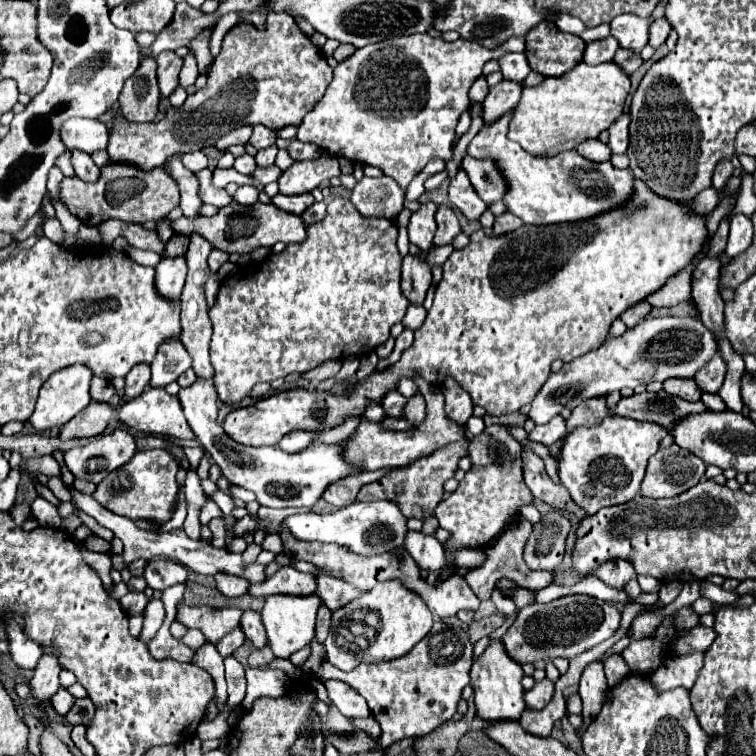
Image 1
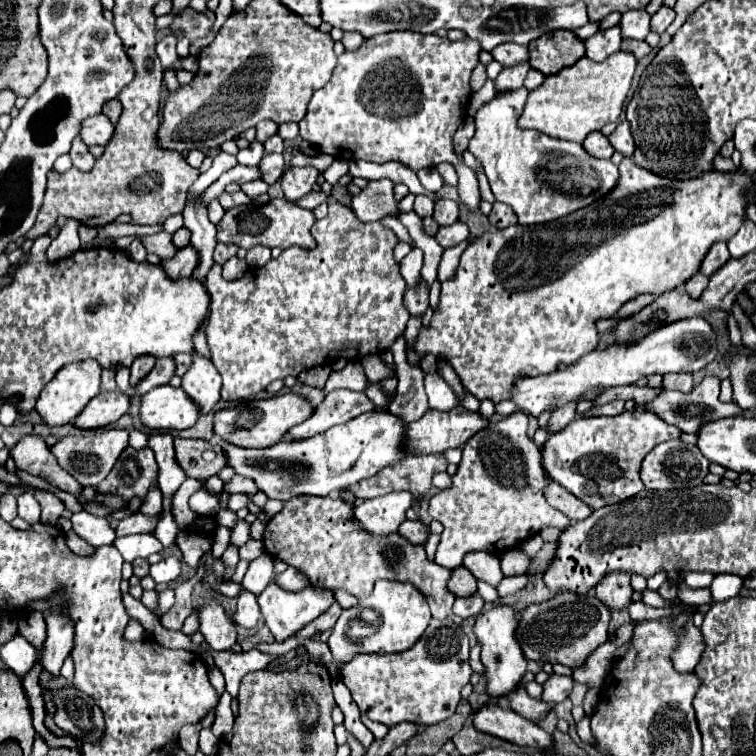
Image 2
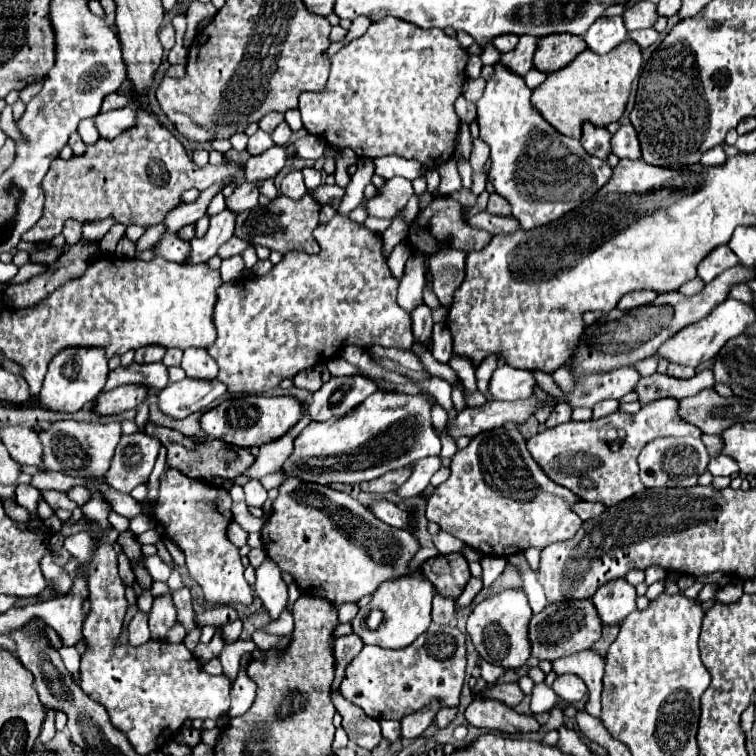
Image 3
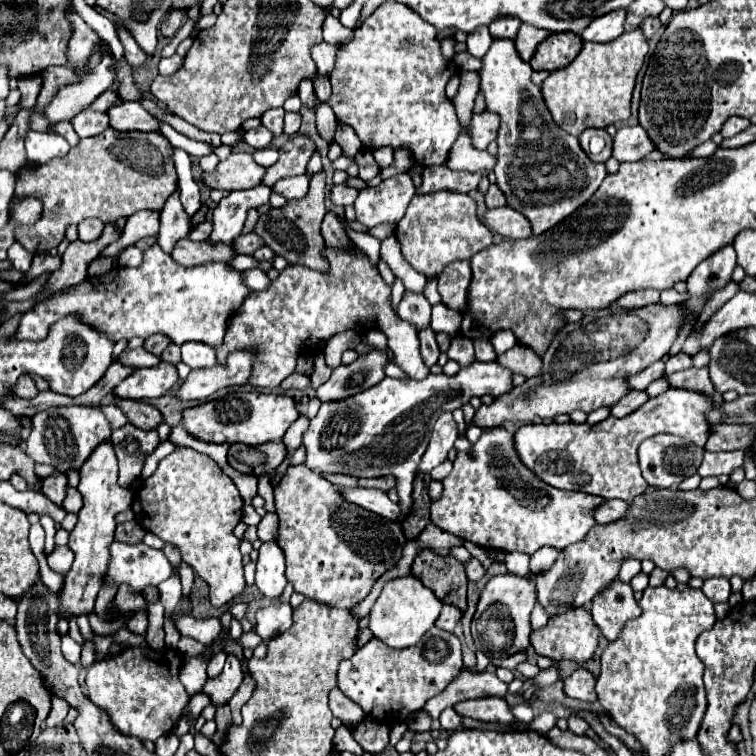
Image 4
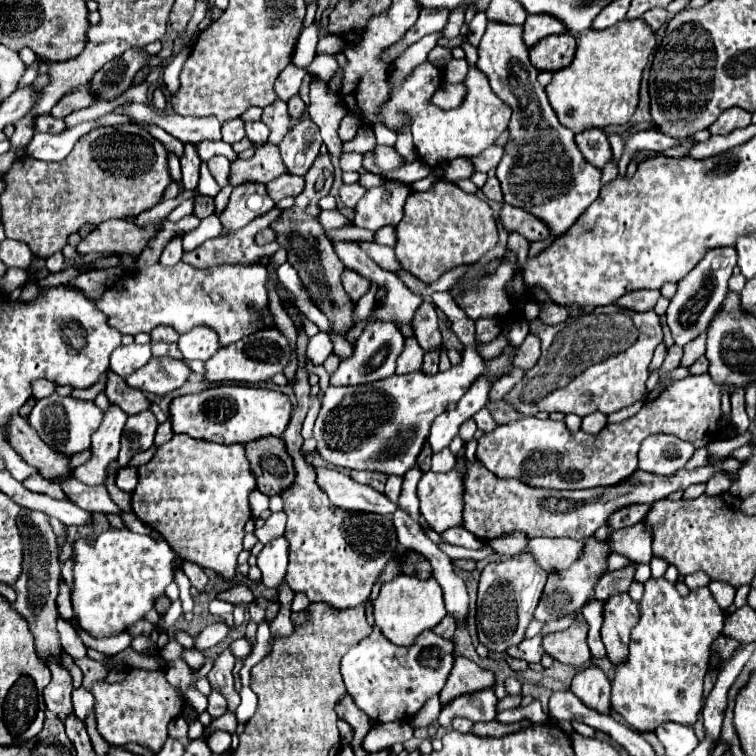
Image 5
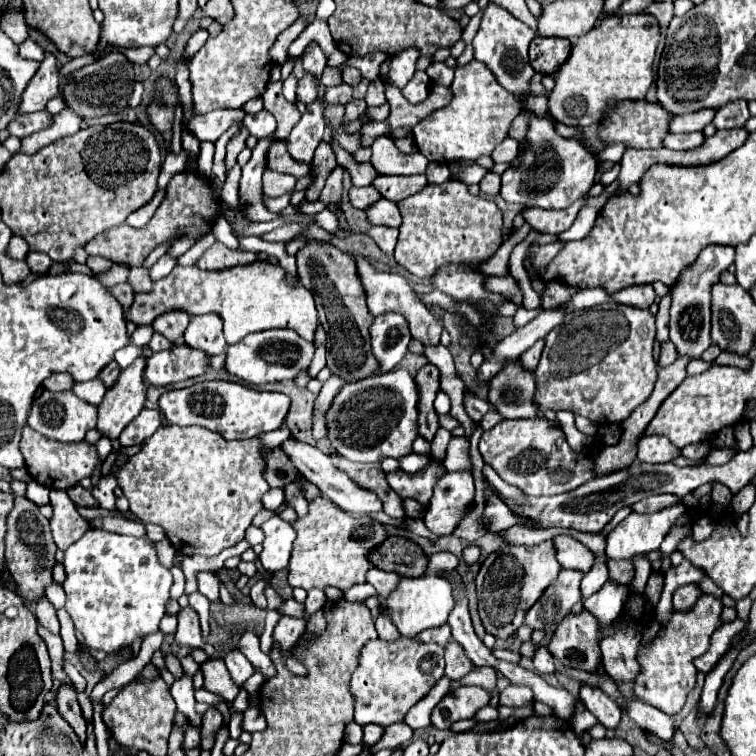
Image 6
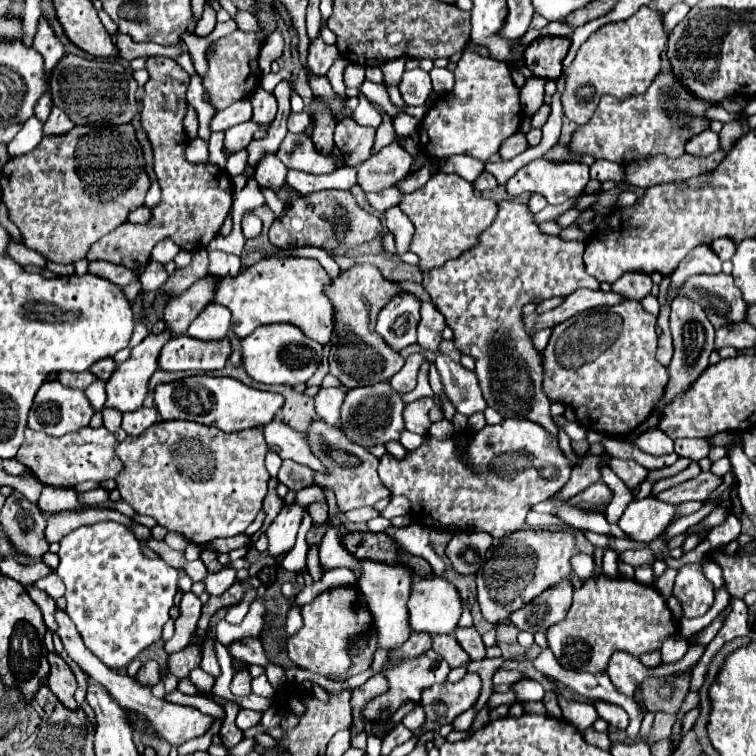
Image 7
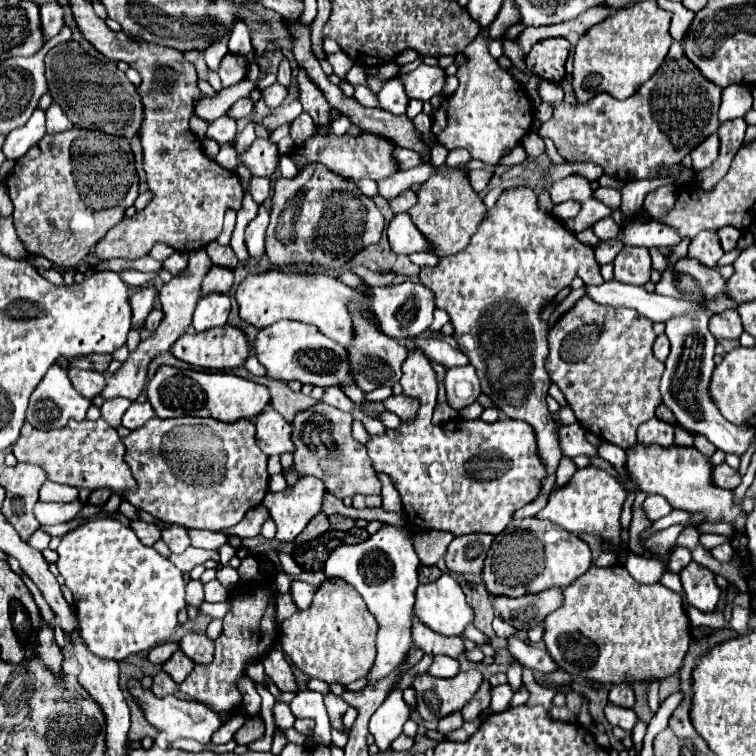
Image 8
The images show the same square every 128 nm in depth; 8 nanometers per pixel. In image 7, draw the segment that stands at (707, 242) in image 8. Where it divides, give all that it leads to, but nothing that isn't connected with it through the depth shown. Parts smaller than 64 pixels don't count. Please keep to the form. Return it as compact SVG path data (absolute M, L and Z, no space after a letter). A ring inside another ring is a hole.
M698 246L686 256L686 260L682 260L682 264L676 268L674 276L670 276L668 304L670 304L670 300L676 298L678 290L686 282L686 278L690 278L694 274L720 274L722 272L722 262L710 250L712 250L710 246Z

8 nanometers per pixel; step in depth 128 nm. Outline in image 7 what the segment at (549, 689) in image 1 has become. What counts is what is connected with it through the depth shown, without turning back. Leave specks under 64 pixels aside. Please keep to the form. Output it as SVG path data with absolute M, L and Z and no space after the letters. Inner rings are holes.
M604 550L604 562L602 562L604 574L614 576L618 574L618 566L616 566L616 552L614 550ZM594 700L594 708L598 712L600 718L604 718L608 724L616 726L618 730L624 730L628 726L628 716L622 708L618 708L616 704L604 702L604 700Z

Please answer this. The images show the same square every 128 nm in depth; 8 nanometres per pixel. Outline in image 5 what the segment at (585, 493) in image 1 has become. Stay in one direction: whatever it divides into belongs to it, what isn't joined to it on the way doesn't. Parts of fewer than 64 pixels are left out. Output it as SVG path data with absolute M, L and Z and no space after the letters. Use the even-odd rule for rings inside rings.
M710 374L688 376L670 384L642 410L618 424L606 424L596 436L586 432L570 434L564 422L524 416L508 422L478 440L476 458L496 476L516 478L524 484L556 490L578 490L596 486L614 486L638 470L638 448L650 434L674 434L696 448L708 446L720 430L720 386Z

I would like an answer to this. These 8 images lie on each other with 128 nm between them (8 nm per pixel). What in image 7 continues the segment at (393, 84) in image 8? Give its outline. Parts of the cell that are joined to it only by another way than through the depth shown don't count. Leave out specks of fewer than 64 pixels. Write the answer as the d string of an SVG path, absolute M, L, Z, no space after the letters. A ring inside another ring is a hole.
M398 114L394 118L394 130L398 136L414 136L418 132L420 120L412 118L410 114Z

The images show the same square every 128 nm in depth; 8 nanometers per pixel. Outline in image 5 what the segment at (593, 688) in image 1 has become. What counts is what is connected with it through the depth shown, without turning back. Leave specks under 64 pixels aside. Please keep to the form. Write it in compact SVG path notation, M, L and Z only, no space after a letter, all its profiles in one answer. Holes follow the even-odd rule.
M578 622L566 630L544 634L542 646L544 646L546 654L550 654L554 660L558 660L562 664L584 666L592 658L586 636L588 636L588 624Z

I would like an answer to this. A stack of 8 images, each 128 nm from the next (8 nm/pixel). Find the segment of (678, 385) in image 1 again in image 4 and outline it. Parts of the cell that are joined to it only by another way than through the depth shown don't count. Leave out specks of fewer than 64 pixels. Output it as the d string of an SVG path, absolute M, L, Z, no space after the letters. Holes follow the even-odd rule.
M682 352L672 356L672 358L668 358L668 362L666 362L666 374L680 372L680 370L686 370L686 368L692 368L692 358L682 354Z

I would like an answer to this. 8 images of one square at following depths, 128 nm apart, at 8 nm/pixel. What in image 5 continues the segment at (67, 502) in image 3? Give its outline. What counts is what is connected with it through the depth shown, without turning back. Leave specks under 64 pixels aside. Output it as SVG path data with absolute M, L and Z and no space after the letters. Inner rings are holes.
M70 476L60 483L66 498L88 512L104 512L104 514L118 514L120 508L110 500L104 486L88 486Z

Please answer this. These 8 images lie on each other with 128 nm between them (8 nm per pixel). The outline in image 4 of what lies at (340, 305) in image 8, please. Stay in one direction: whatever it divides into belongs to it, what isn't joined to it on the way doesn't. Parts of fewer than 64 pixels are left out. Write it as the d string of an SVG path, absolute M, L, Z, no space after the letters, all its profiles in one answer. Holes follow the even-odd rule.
M154 244L144 252L140 266L118 266L118 270L110 270L106 276L90 276L50 300L38 302L20 318L14 338L44 340L54 322L66 314L74 314L80 322L106 334L112 342L122 338L130 340L132 336L148 338L152 334L164 334L178 346L184 342L202 342L218 348L224 340L228 316L250 294L240 278L240 272L222 262L200 264L194 268L180 266L170 254Z

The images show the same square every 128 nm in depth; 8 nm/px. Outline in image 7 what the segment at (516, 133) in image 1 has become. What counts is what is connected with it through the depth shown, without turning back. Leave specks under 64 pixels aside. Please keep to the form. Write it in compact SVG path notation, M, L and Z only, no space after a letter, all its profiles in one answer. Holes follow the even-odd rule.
M642 6L628 20L610 22L596 30L580 46L574 62L566 70L566 86L562 92L564 116L576 124L586 124L602 96L630 98L646 92L660 70L660 54L666 48L666 42L668 36L662 28L660 14L648 6Z

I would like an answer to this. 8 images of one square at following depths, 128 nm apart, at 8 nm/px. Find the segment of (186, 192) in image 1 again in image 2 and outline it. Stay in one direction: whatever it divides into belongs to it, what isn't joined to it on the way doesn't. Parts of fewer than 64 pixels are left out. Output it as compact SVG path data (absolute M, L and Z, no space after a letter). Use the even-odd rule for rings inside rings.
M200 196L190 198L182 214L184 214L184 226L192 232L190 244L192 244L192 248L198 248L198 256L200 256L198 268L196 268L196 272L192 272L192 278L204 284L206 272L214 264L212 252L216 248L216 226L208 220L206 204L198 204L198 200L200 200ZM206 314L202 328L198 328L198 336L194 336L194 352L192 352L192 354L198 354L202 358L210 358L210 350L206 348L206 332L204 332L206 324L208 324L208 314Z

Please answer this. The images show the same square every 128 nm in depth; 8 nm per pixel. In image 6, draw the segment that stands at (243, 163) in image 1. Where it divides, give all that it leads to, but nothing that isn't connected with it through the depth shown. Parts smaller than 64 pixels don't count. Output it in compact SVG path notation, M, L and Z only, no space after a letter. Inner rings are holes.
M258 112L258 114L246 114L244 116L244 126L250 132L250 136L262 140L262 138L270 138L276 130L276 120L270 112Z

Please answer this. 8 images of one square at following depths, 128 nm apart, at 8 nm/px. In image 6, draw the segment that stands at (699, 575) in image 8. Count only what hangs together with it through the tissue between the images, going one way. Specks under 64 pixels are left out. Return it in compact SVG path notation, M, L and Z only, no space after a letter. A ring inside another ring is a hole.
M696 584L680 586L680 588L674 592L674 608L676 608L676 610L680 610L680 612L684 612L684 610L692 608L692 606L696 604L696 600L698 600L698 596L700 596L700 594L702 594L702 592L698 590L698 586L696 586Z

